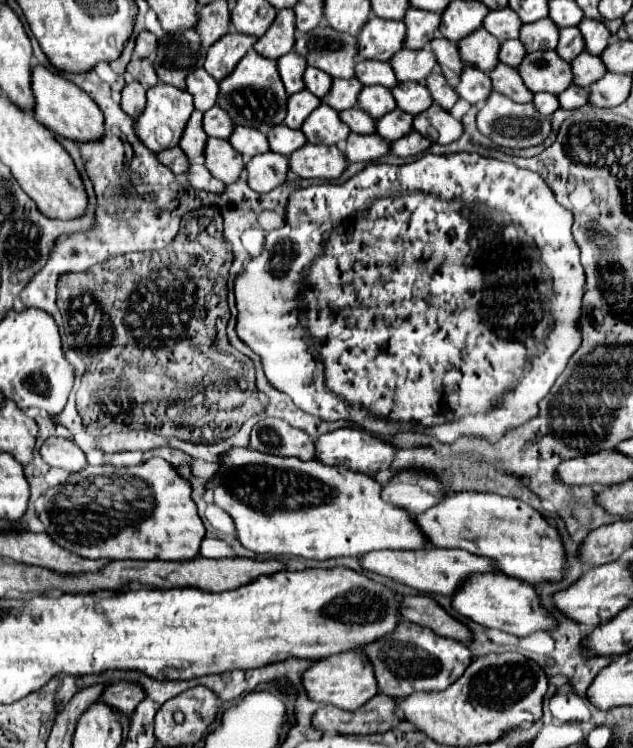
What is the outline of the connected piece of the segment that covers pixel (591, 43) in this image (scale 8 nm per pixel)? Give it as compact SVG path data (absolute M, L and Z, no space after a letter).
M584 19L580 25L580 31L584 35L586 41L586 51L600 55L608 45L610 45L610 31L606 29L606 25L602 21L594 21L594 19Z

